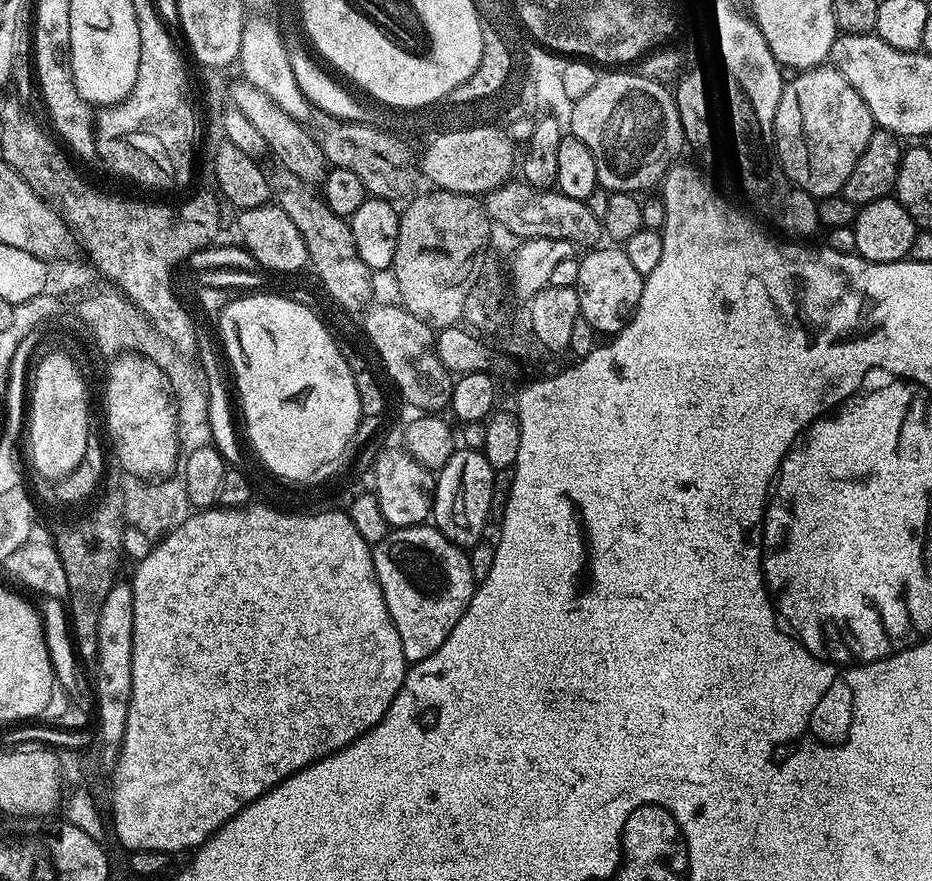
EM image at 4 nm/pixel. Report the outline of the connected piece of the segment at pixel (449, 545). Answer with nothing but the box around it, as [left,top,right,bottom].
[372,522,478,662]

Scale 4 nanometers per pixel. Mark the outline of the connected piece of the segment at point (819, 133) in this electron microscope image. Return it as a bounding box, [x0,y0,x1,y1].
[772,68,874,198]

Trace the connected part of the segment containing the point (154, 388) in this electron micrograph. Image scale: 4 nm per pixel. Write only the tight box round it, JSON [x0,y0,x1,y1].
[102,360,176,476]

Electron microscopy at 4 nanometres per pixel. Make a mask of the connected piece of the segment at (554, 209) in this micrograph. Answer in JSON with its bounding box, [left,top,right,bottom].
[486,182,602,250]

